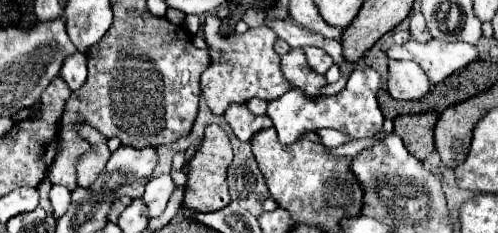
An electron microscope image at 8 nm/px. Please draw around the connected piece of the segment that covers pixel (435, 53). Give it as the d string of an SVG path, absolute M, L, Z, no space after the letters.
M410 39L404 45L390 47L388 57L390 59L412 59L426 71L432 83L442 83L454 71L474 63L478 59L478 49L470 43L448 43L440 39L418 43Z

